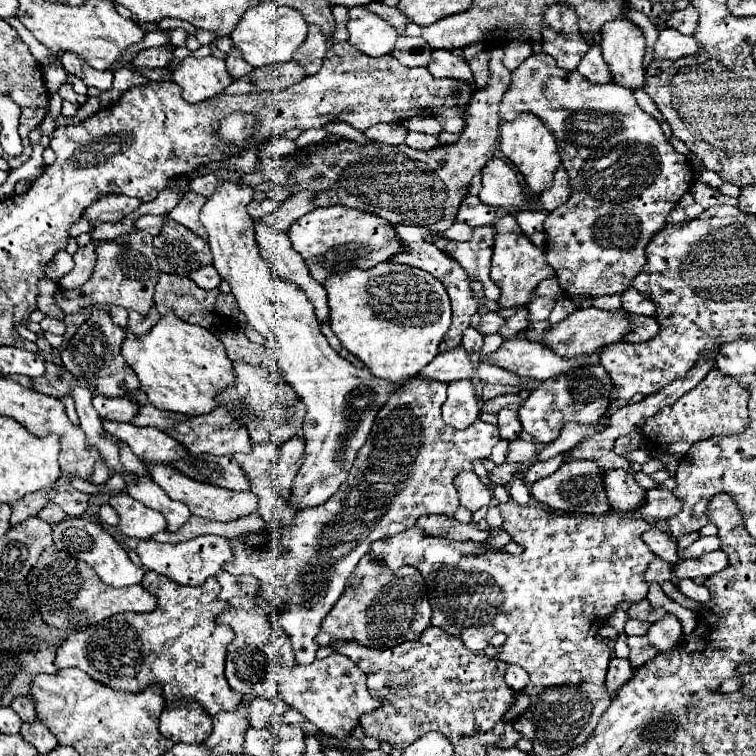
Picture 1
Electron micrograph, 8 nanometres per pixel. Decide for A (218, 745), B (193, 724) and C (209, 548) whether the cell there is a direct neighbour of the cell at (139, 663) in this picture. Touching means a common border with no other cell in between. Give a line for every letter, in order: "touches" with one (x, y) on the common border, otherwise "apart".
A: touches (230, 710)
B: touches (193, 701)
C: touches (179, 582)

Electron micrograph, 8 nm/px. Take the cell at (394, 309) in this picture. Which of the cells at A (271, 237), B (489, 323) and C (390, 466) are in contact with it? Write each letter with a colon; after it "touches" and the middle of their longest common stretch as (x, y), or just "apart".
A: touches (327, 302)
B: apart
C: touches (409, 379)

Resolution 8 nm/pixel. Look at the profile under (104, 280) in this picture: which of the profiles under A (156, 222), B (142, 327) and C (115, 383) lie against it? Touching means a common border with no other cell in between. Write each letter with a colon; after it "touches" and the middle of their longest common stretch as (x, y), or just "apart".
A: touches (144, 230)
B: touches (141, 313)
C: touches (101, 307)

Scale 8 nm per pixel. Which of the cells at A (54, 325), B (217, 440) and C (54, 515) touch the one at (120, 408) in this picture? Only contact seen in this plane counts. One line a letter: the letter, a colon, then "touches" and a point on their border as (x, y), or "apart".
A: apart
B: touches (136, 403)
C: apart

